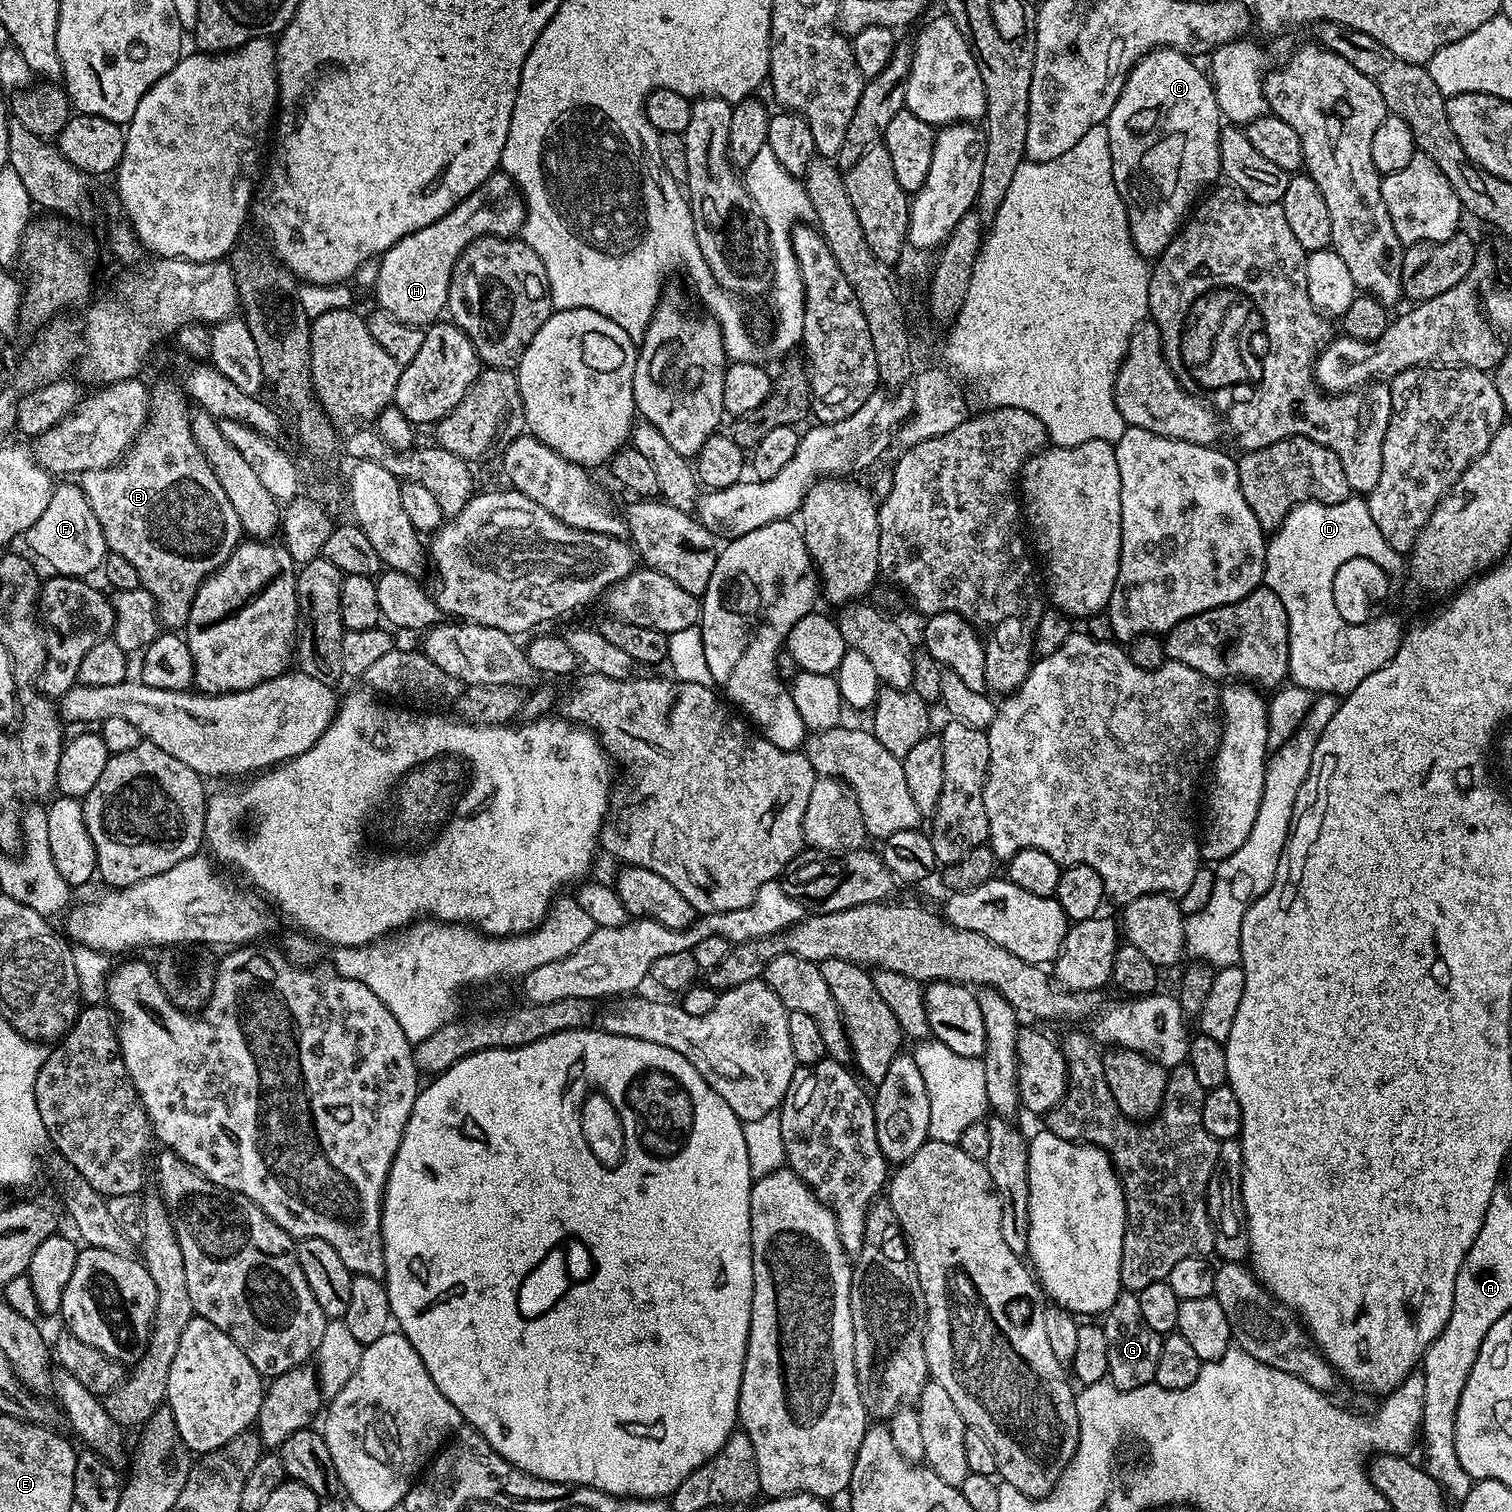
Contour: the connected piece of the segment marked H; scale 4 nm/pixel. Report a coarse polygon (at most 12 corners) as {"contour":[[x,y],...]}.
{"contour":[[502,170],[375,265],[375,303],[437,323],[482,236],[515,237],[524,197]]}

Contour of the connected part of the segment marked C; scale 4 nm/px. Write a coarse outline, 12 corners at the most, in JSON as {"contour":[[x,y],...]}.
{"contour":[[1172,48],[1128,72],[1106,125],[1145,258],[1220,171],[1211,79]]}

